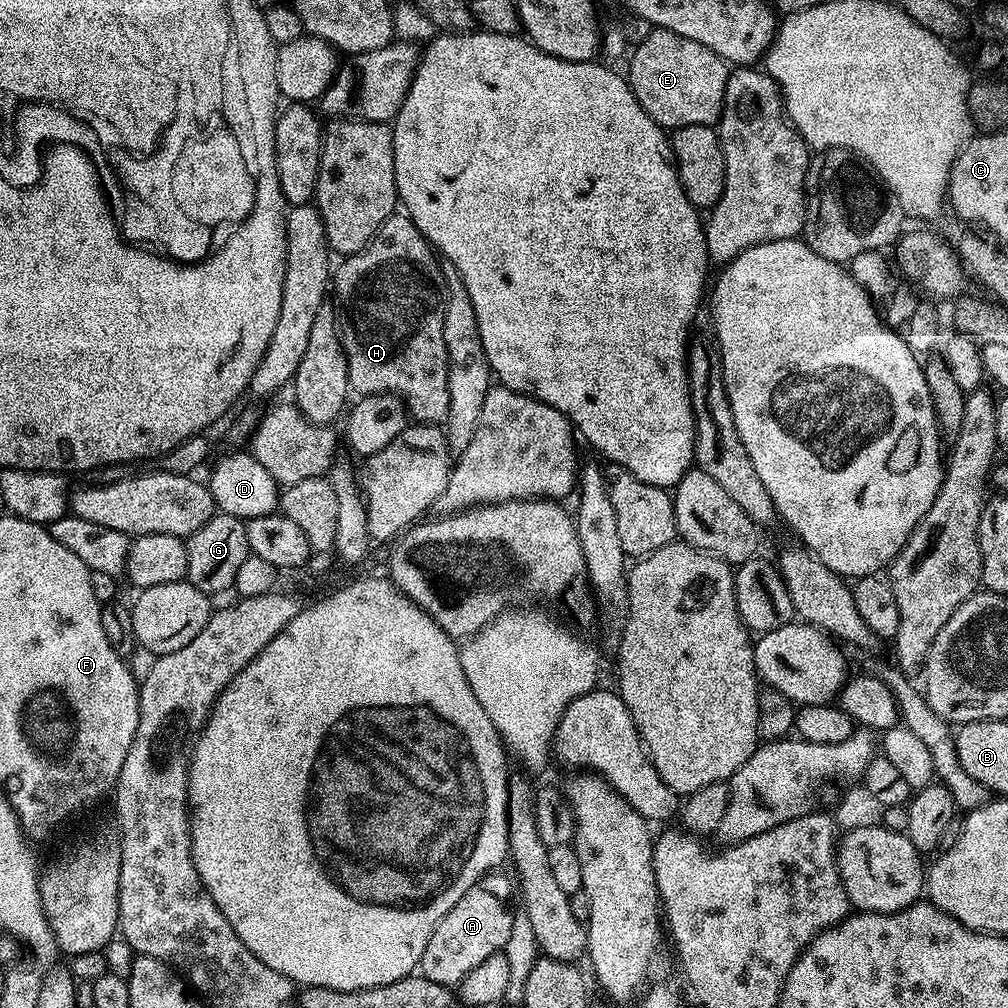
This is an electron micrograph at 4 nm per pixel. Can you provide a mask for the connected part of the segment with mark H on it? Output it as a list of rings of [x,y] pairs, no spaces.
[[[393,214],[382,222],[374,238],[361,252],[343,257],[339,262],[341,264],[334,268],[334,296],[336,292],[340,341],[348,367],[349,389],[360,396],[391,392],[403,399],[413,421],[443,425],[450,410],[448,355],[446,338],[442,338],[446,289],[440,260],[432,245],[409,216]]]

